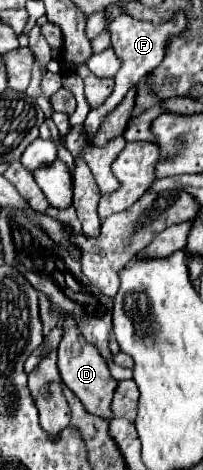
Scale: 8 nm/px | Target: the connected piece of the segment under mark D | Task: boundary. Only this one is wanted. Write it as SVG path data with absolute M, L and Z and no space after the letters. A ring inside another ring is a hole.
M71 315L61 317L61 329L63 329L63 337L61 337L61 343L57 349L57 353L59 353L57 365L59 365L61 379L81 399L81 403L85 405L85 409L89 413L99 415L103 419L109 419L109 401L113 397L113 389L115 389L117 381L111 377L109 367L103 361L103 357L97 353L97 349L81 337L77 321ZM75 349L77 349L77 353L75 353Z

